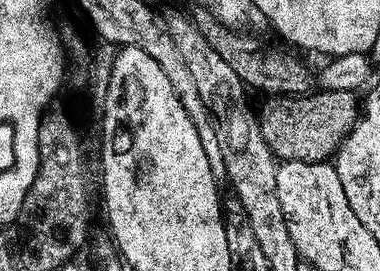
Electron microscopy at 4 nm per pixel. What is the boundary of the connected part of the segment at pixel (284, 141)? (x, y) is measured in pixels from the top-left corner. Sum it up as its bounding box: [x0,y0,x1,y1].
[258,89,362,163]

